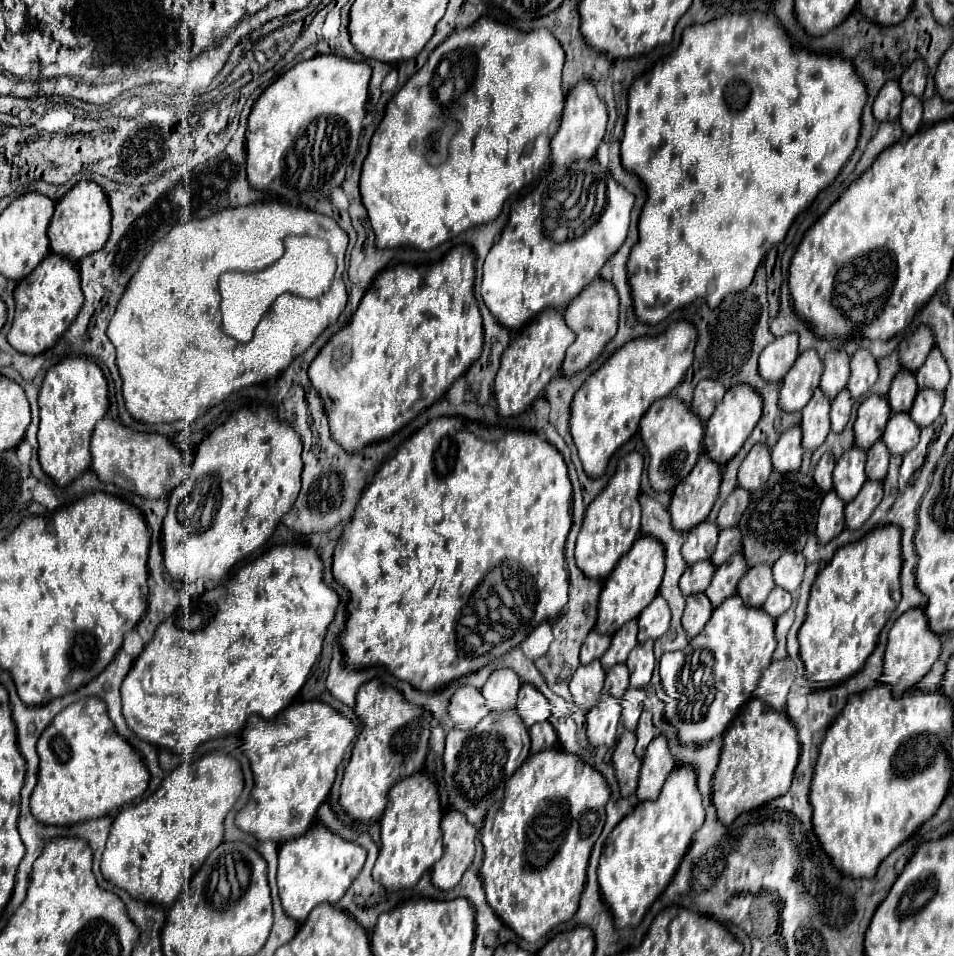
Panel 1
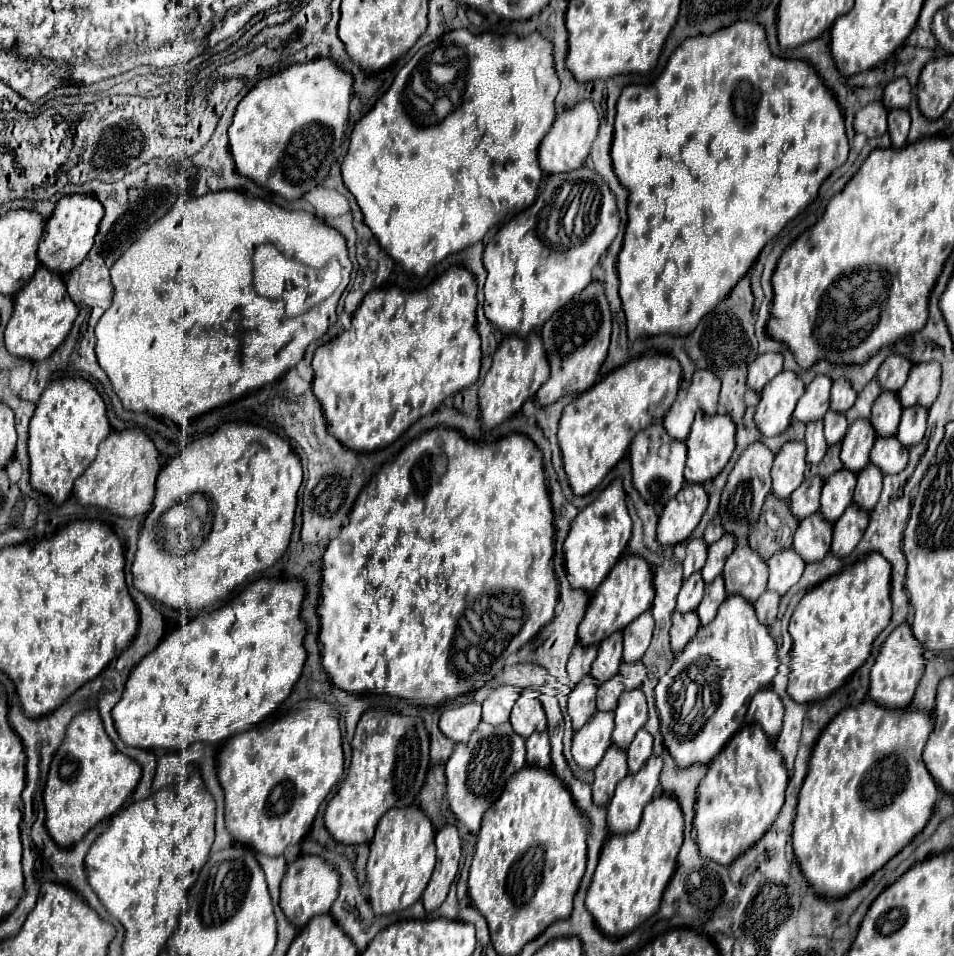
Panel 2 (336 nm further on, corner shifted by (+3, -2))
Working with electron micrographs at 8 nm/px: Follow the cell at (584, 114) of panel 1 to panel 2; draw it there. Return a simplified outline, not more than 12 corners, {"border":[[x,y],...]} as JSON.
{"border":[[592,100],[560,112],[538,148],[540,168],[580,168],[600,120]]}

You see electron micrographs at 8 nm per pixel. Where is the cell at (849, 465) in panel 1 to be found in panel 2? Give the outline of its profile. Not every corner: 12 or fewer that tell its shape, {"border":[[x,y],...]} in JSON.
{"border":[[846,468],[826,478],[822,508],[836,522],[852,504],[856,474]]}

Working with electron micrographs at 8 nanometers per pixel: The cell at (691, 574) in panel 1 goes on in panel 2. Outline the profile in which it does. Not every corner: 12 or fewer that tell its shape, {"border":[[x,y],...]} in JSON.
{"border":[[700,572],[684,580],[678,594],[678,612],[696,610],[704,580]]}

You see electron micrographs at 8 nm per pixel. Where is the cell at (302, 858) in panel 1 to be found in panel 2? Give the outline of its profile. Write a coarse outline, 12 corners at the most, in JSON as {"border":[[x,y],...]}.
{"border":[[298,856],[280,886],[296,928],[330,912],[340,878],[320,856]]}

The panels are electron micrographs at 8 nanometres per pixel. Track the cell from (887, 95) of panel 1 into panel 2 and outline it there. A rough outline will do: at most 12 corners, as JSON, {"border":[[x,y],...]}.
{"border":[[880,100],[856,112],[854,128],[868,138],[886,132],[888,110]]}

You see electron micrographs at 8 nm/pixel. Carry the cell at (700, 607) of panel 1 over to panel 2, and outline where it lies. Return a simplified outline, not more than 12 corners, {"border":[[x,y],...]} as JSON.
{"border":[[674,612],[672,650],[682,650],[700,628],[696,612]]}

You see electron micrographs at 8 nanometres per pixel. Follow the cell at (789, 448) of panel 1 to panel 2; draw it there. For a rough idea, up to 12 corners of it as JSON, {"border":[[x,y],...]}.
{"border":[[804,442],[780,448],[772,466],[772,494],[788,500],[804,480]]}

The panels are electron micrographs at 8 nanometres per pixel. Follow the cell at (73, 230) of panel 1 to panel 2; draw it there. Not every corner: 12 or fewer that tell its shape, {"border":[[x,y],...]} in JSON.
{"border":[[60,198],[38,244],[48,270],[70,272],[94,244],[104,208]]}

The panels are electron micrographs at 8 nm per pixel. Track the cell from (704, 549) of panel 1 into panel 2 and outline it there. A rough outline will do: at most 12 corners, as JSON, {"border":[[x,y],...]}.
{"border":[[704,540],[686,544],[684,578],[702,570],[708,546]]}

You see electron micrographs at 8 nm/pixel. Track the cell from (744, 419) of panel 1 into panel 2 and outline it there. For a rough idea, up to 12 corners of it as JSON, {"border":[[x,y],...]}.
{"border":[[698,412],[686,440],[686,482],[708,482],[736,448],[728,414]]}

